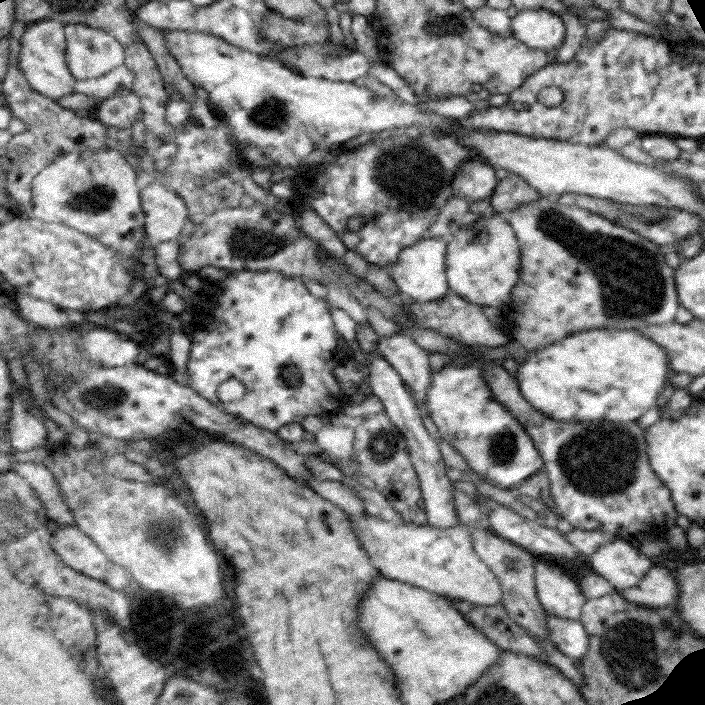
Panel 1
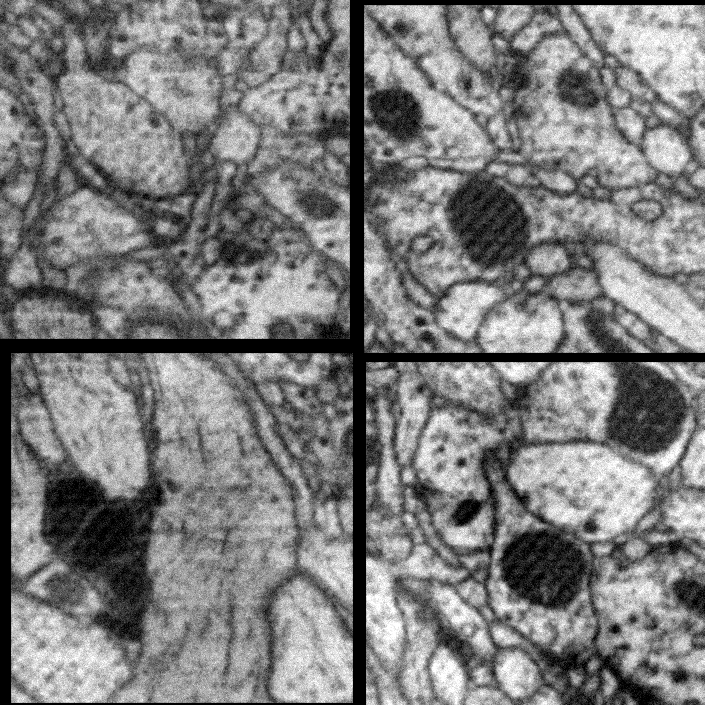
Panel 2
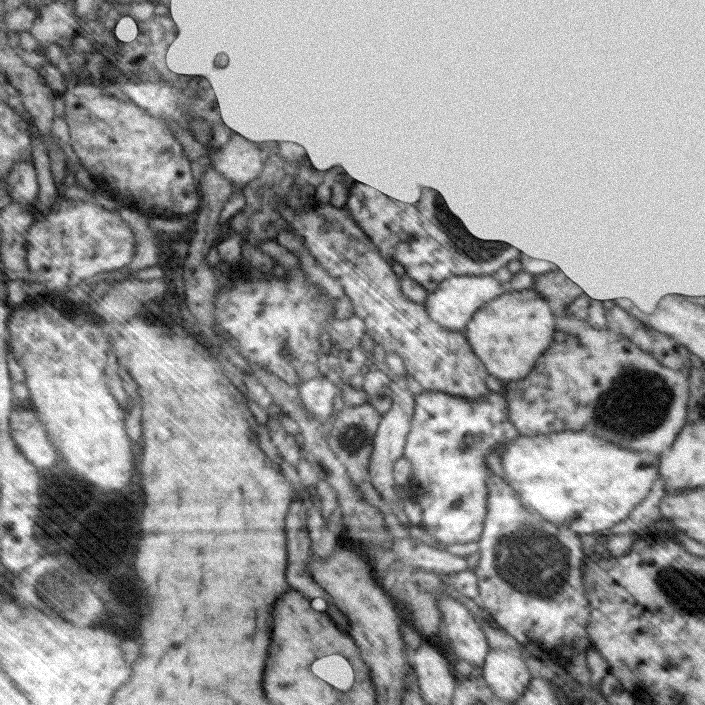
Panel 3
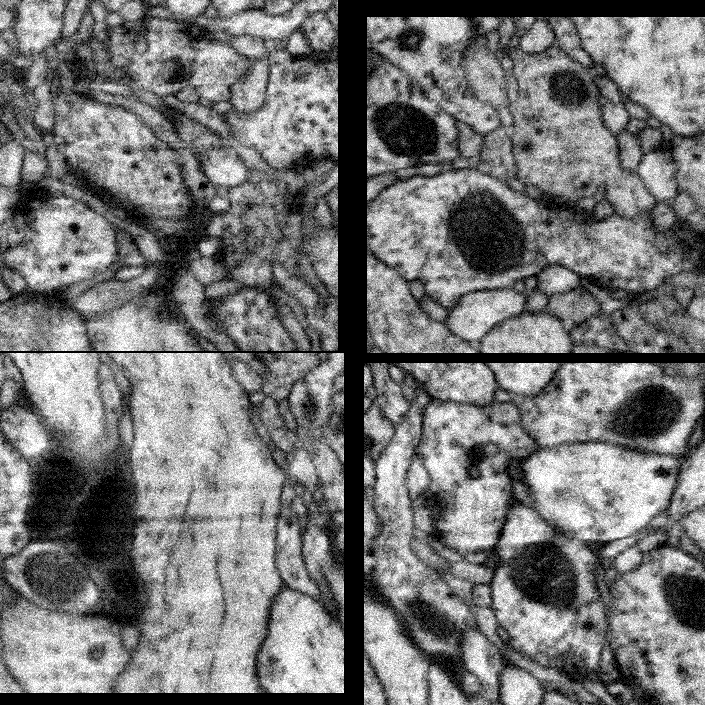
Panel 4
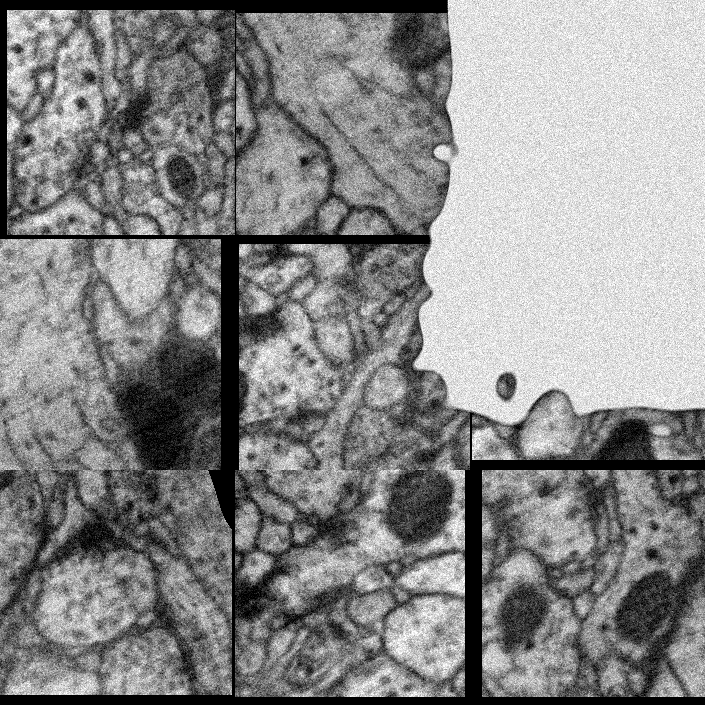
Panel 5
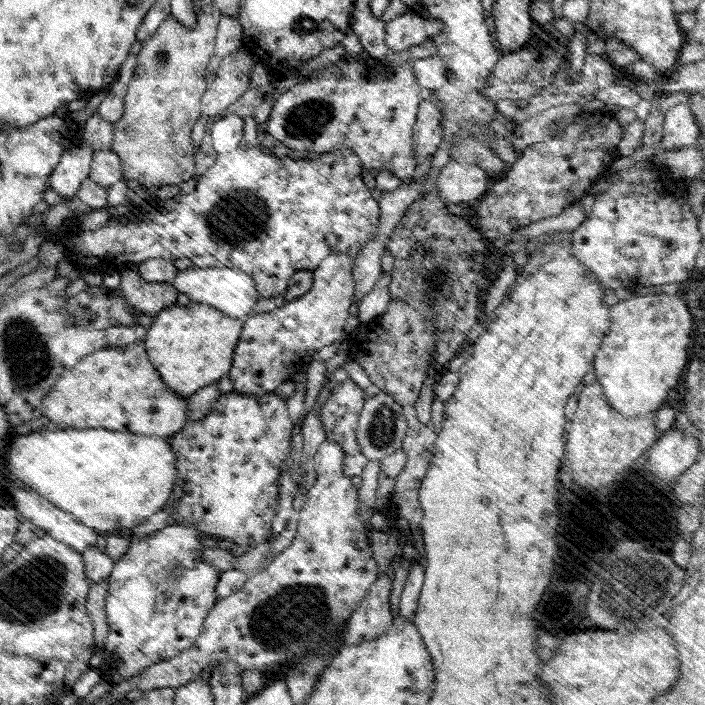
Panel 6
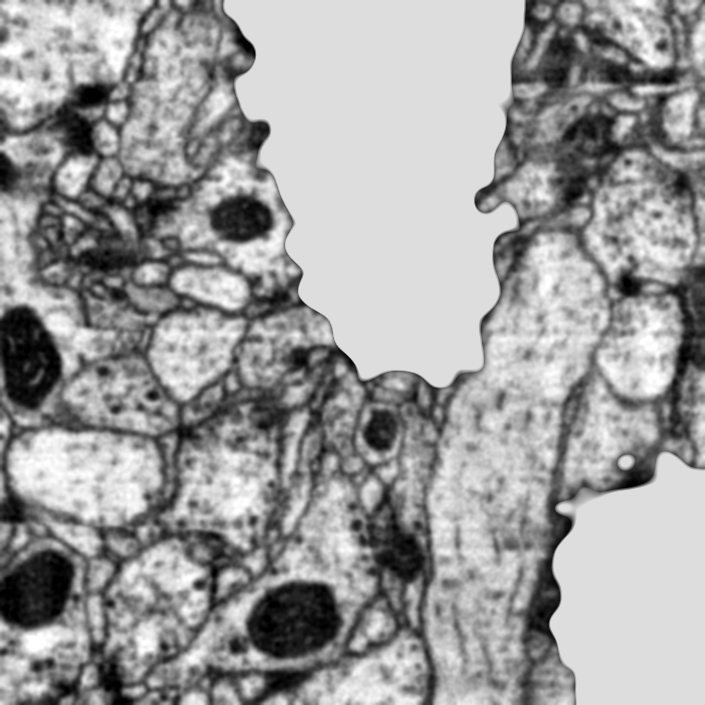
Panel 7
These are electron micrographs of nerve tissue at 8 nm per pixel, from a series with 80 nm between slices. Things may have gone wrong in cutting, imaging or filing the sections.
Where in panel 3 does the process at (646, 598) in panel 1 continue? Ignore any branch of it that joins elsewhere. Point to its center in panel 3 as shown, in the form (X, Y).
(540, 704)

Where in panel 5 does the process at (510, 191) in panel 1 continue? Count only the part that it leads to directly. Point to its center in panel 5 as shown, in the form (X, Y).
(364, 610)

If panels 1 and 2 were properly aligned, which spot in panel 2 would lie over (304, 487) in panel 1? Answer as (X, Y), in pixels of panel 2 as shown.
(261, 450)

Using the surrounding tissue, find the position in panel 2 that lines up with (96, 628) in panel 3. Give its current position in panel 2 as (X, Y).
(106, 625)

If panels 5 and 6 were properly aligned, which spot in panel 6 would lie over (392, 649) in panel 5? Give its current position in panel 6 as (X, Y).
(151, 339)

